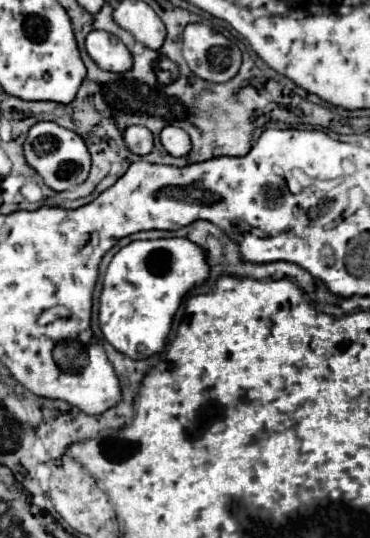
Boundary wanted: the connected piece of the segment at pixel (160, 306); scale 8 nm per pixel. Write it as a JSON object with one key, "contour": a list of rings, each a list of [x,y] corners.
{"contour":[[[187,238],[135,240],[111,260],[99,300],[99,326],[103,336],[121,354],[141,360],[165,348],[173,316],[185,292],[207,280],[209,268],[203,252]]]}

